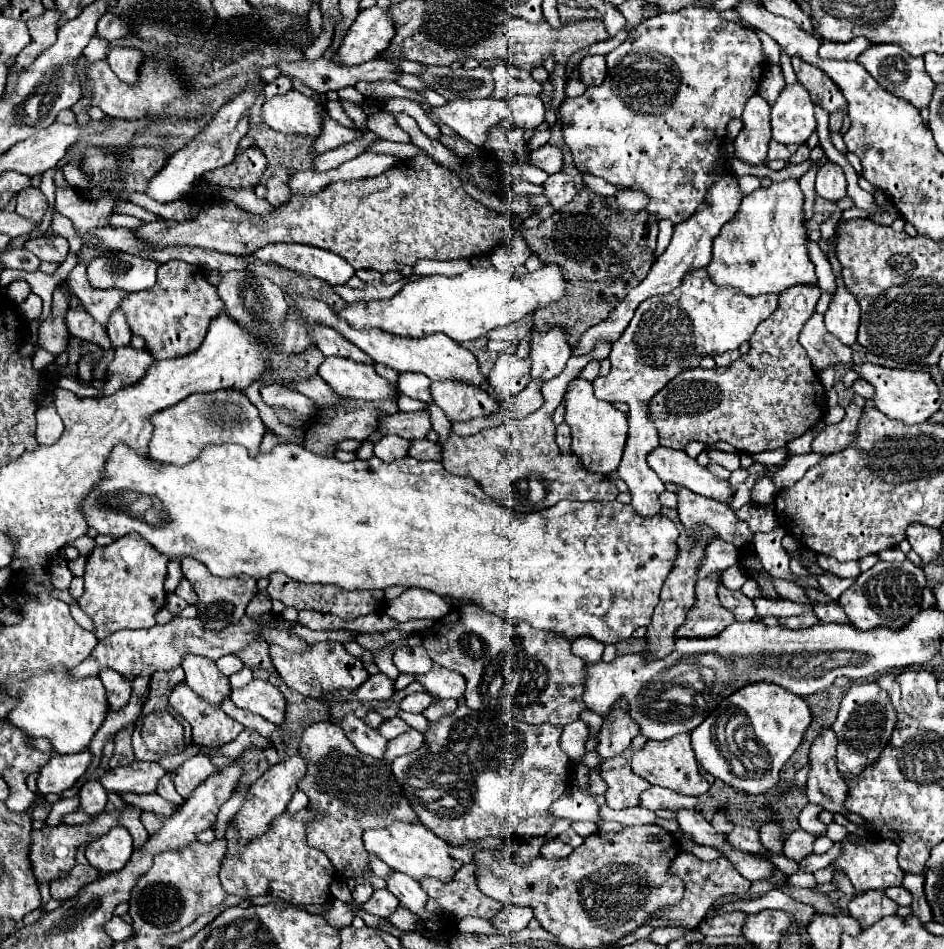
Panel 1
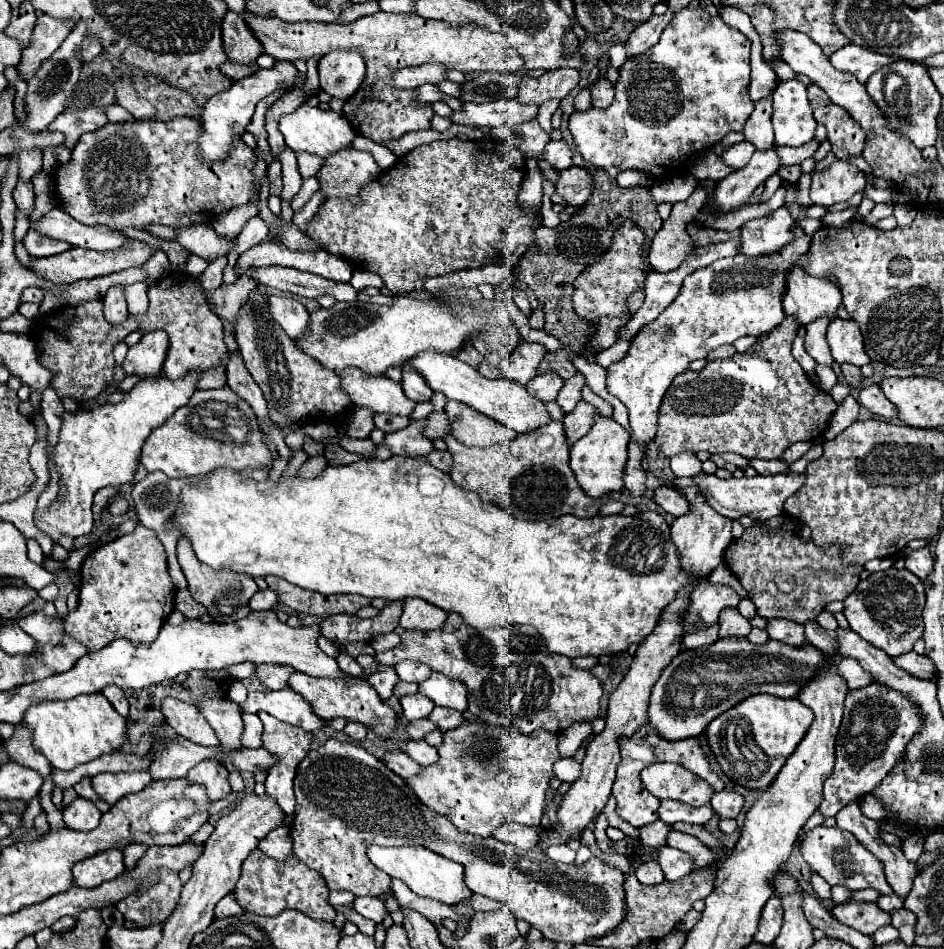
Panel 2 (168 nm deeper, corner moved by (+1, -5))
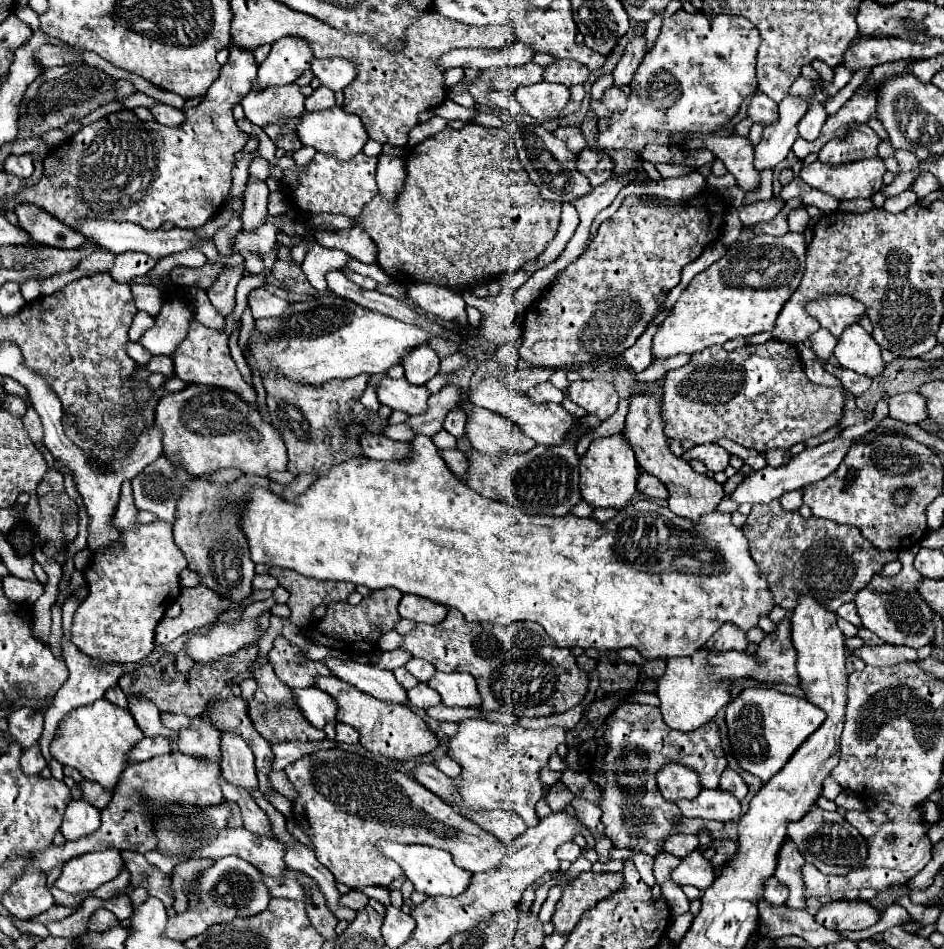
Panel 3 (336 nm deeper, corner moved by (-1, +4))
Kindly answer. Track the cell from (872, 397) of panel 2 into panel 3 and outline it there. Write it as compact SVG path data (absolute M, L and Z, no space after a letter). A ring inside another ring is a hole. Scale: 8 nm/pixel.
M919 393L891 395L889 417L903 423L921 423L923 419L927 419L927 401Z

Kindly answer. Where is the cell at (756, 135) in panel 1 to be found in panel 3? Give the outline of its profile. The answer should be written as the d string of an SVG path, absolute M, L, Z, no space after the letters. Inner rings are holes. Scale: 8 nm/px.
M757 91L747 107L747 115L753 121L761 121L765 125L769 125L771 121L777 121L777 103L771 101L765 93Z

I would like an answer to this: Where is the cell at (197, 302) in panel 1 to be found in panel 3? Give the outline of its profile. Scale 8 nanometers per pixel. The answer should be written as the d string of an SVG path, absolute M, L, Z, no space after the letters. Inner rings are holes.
M197 321L191 323L191 329L185 337L185 341L177 347L177 351L173 353L173 361L175 361L175 375L185 381L185 383L199 383L199 385L211 385L211 387L221 387L221 389L229 389L233 393L237 393L243 401L247 401L251 407L259 409L257 403L257 393L253 389L253 385L245 383L237 365L233 363L231 355L229 355L229 345L227 345L227 335L217 331L217 329L209 329Z

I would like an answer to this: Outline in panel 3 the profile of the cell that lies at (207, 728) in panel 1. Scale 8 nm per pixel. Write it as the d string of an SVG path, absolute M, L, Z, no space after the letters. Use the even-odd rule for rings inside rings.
M161 713L161 723L163 727L171 729L171 731L179 731L187 725L191 725L191 717L183 717L183 715L177 715L177 713Z

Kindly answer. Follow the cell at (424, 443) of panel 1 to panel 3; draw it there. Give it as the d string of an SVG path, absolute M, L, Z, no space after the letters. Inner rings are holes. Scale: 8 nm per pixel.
M447 449L447 451L441 451L441 457L443 461L447 463L449 471L459 477L461 481L467 477L467 471L469 471L469 461L467 457L459 451L459 449Z

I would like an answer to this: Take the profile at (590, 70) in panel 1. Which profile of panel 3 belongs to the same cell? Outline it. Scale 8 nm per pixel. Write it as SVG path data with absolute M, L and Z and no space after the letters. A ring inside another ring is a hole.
M607 89L603 95L603 103L611 113L623 113L627 109L627 95L621 89Z

